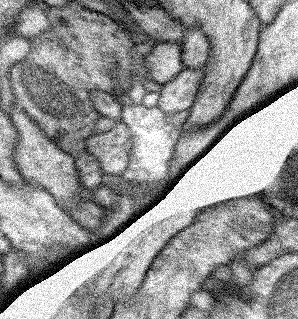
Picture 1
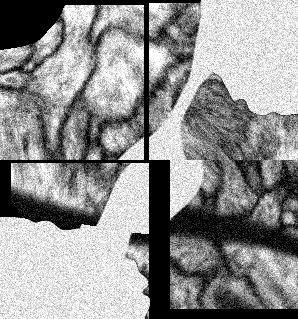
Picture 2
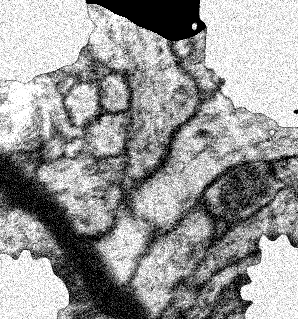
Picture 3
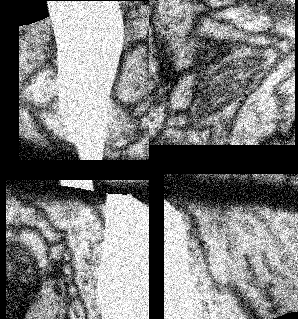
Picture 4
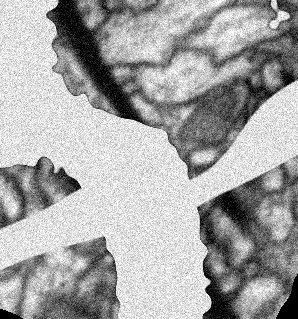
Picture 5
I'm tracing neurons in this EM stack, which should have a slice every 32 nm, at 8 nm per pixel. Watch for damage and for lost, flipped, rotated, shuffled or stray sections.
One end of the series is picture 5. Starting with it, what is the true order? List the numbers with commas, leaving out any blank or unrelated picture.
5, 4, 2, 1, 3

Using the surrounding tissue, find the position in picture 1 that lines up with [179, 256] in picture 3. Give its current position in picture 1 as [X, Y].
[237, 225]

